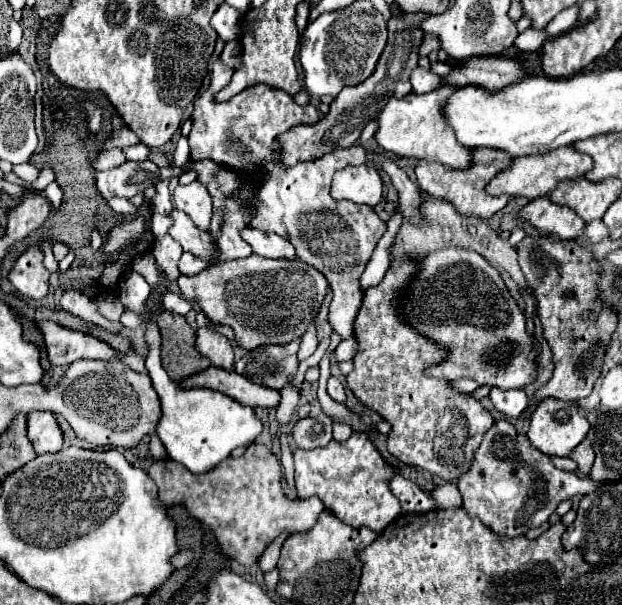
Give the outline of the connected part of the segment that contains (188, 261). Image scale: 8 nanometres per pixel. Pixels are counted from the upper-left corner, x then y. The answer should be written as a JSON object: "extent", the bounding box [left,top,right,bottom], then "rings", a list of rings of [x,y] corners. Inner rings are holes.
{"extent":[178,253,210,275],"rings":[[[184,253],[182,259],[180,259],[180,263],[178,263],[178,267],[180,267],[180,273],[184,273],[184,275],[196,275],[202,269],[210,267],[210,263],[202,261],[200,257],[194,257],[192,253]]]}

